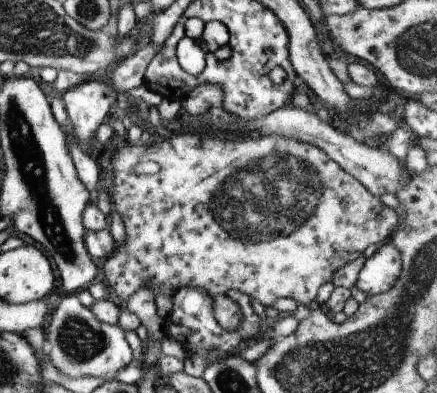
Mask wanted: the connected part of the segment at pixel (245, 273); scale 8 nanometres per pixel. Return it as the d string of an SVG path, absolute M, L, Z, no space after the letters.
M212 130L198 133L172 134L168 138L164 138L162 142L152 142L147 146L144 144L129 146L126 143L113 150L109 164L112 166L112 176L114 178L108 193L112 210L120 212L120 216L122 216L126 240L124 240L124 244L117 244L116 250L108 256L103 269L106 275L105 280L108 280L110 284L111 294L121 306L126 306L128 300L134 296L134 292L140 290L140 286L148 286L154 292L154 296L168 294L171 297L180 288L197 288L208 292L212 296L216 322L226 332L234 332L240 326L244 314L242 314L240 306L226 296L230 289L240 290L240 292L256 298L265 310L272 308L274 302L279 298L292 298L292 300L296 300L298 305L308 306L315 301L320 287L326 282L331 282L336 270L344 267L352 260L356 260L368 246L372 246L372 244L379 246L388 242L396 232L396 228L400 226L401 218L398 210L382 203L380 196L374 196L372 192L366 190L354 176L350 176L338 162L334 162L326 152L322 152L314 144L308 144L308 142L302 142L302 140L296 140L296 138L278 136L278 134L272 134L272 136L241 135L228 141L216 136Z

